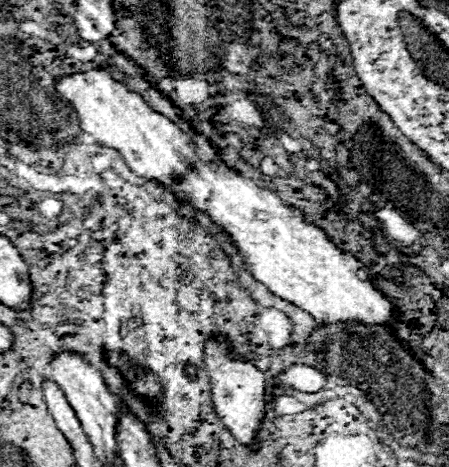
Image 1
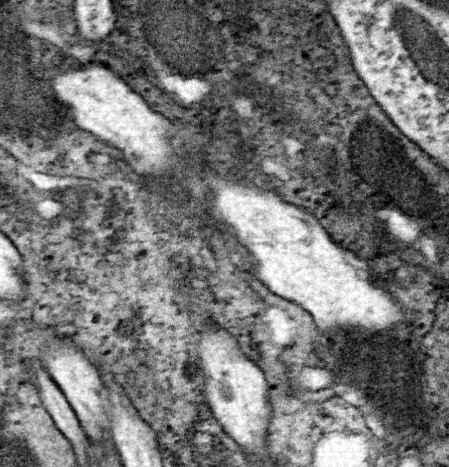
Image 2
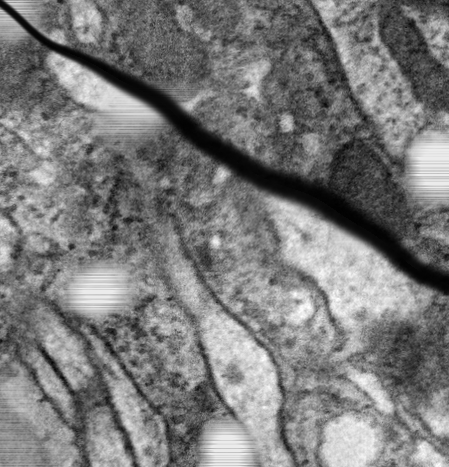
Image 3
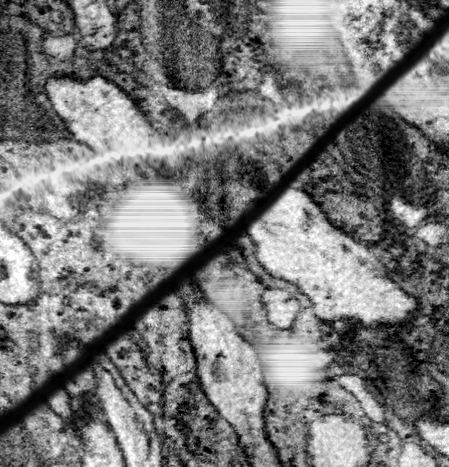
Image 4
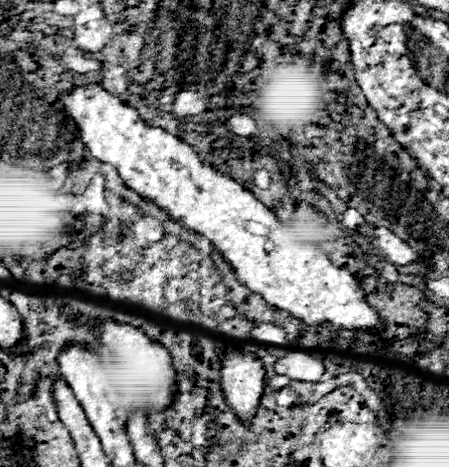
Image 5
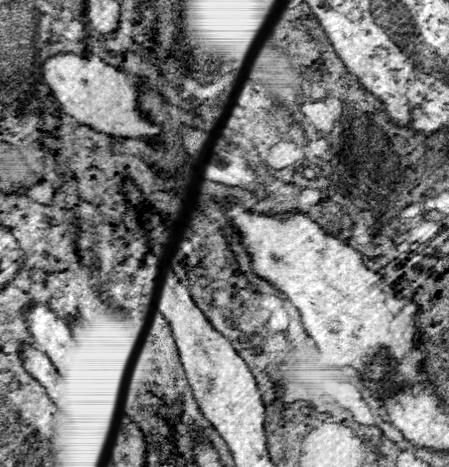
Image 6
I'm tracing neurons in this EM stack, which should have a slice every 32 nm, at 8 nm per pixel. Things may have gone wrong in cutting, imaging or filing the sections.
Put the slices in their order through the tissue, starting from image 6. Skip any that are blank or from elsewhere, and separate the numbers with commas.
6, 3, 4, 2, 1, 5

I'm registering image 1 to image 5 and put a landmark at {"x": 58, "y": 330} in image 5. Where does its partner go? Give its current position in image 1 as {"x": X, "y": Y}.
{"x": 54, "y": 346}

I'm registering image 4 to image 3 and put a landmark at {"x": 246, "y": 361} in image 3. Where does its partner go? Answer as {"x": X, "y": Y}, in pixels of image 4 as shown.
{"x": 231, "y": 357}

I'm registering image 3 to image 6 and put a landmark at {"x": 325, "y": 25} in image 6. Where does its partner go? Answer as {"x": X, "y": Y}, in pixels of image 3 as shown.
{"x": 336, "y": 45}

